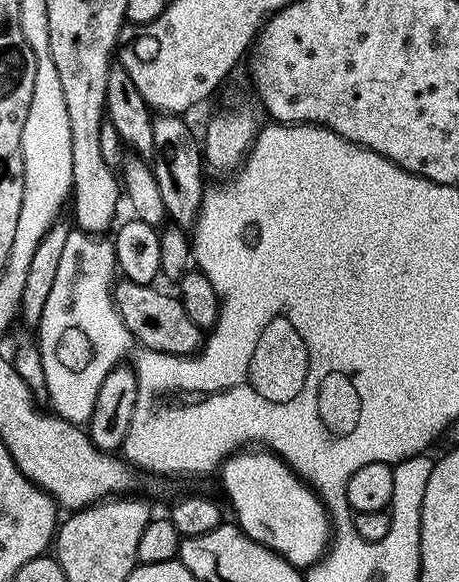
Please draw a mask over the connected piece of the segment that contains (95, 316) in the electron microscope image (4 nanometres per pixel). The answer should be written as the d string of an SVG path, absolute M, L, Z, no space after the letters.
M76 228L70 229L67 248L63 248L63 256L59 260L59 269L55 275L55 285L51 287L51 296L47 296L47 308L43 308L39 327L43 375L46 376L49 401L57 417L66 418L69 422L88 423L95 408L95 396L103 380L116 366L126 361L125 353L135 346L135 339L123 324L113 302L117 273L117 257L113 251L113 243L108 237L86 234L84 230Z

